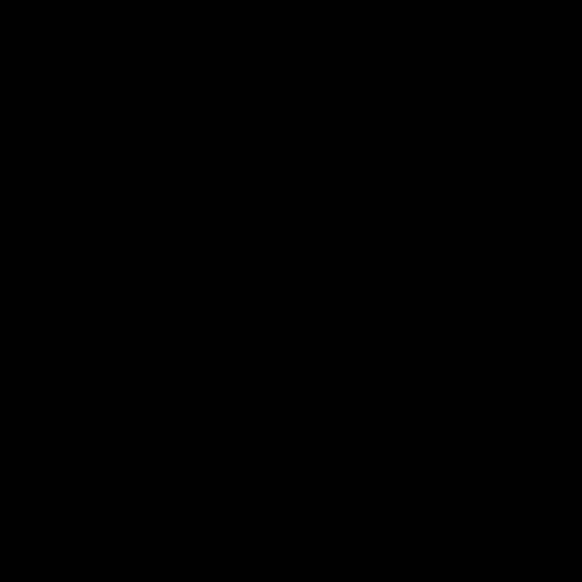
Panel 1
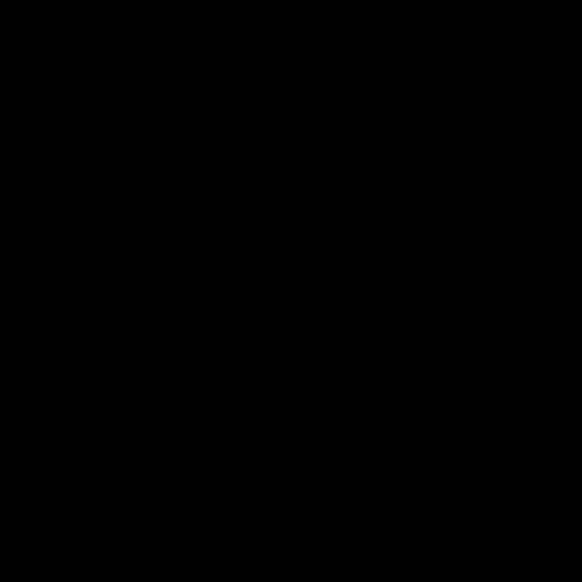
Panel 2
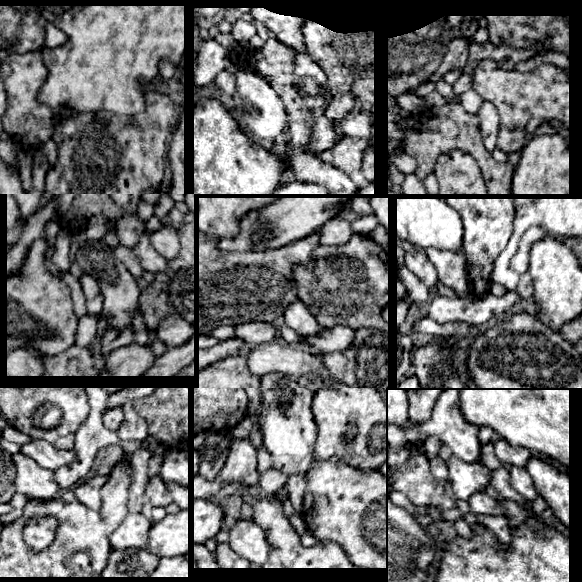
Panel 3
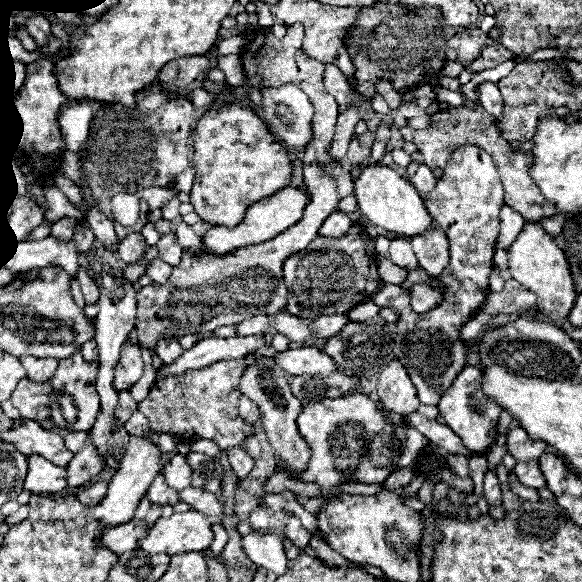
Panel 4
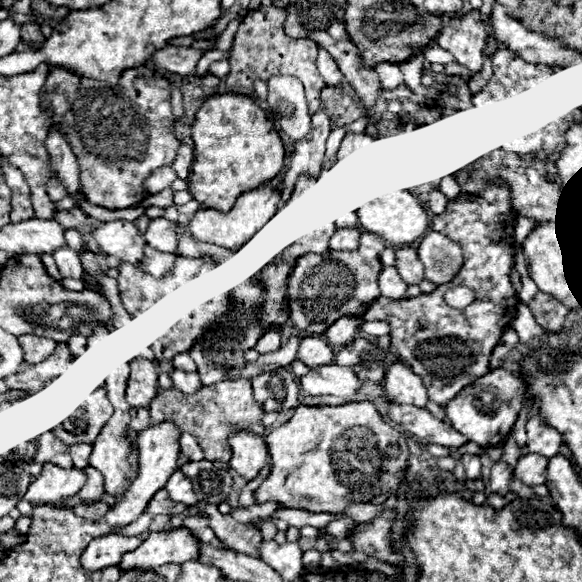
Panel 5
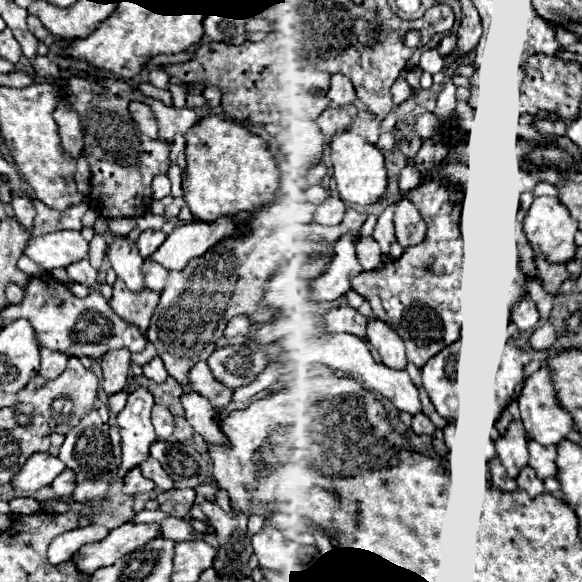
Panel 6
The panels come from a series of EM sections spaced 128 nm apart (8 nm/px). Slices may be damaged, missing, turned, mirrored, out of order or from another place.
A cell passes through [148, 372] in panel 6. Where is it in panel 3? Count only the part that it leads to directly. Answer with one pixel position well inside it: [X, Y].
[175, 331]

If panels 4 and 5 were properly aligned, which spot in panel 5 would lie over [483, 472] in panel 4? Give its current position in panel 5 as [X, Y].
[489, 473]

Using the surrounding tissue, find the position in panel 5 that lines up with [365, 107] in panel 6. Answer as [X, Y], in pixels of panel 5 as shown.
[357, 89]

